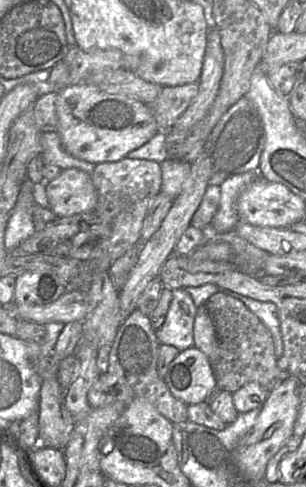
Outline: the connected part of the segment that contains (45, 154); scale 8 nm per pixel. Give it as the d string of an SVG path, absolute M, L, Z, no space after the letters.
M43 132L41 136L42 151L40 156L45 164L54 164L62 170L78 168L91 175L96 164L77 158L64 147L58 132Z

